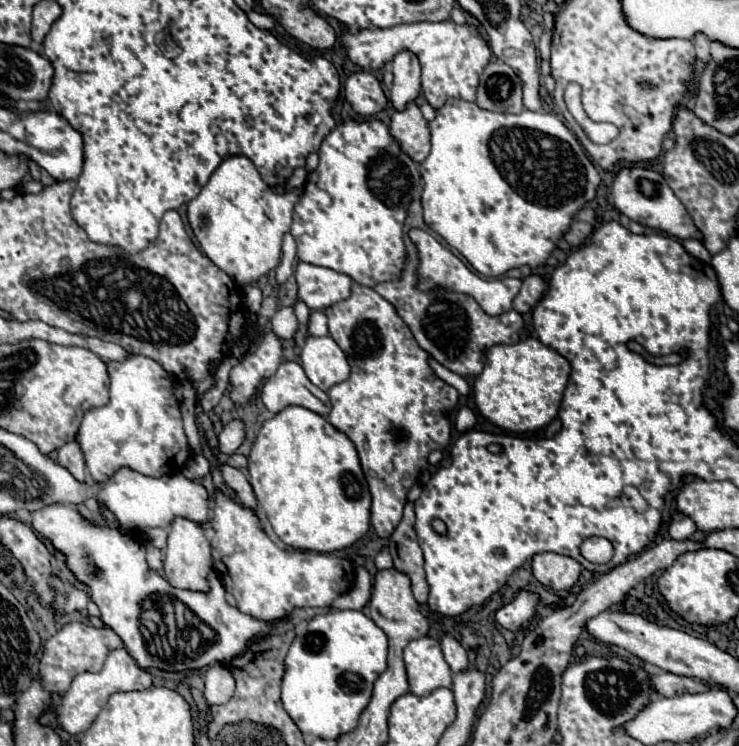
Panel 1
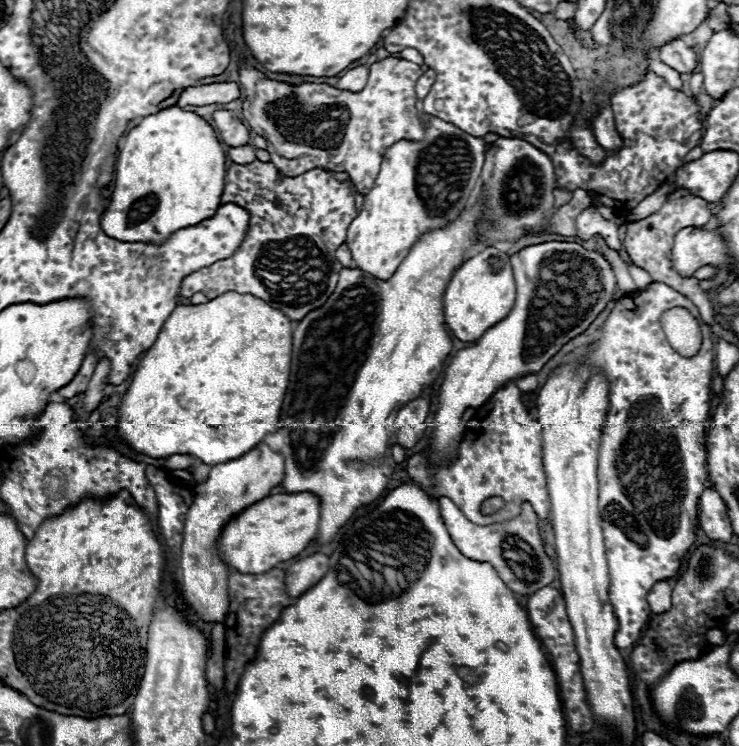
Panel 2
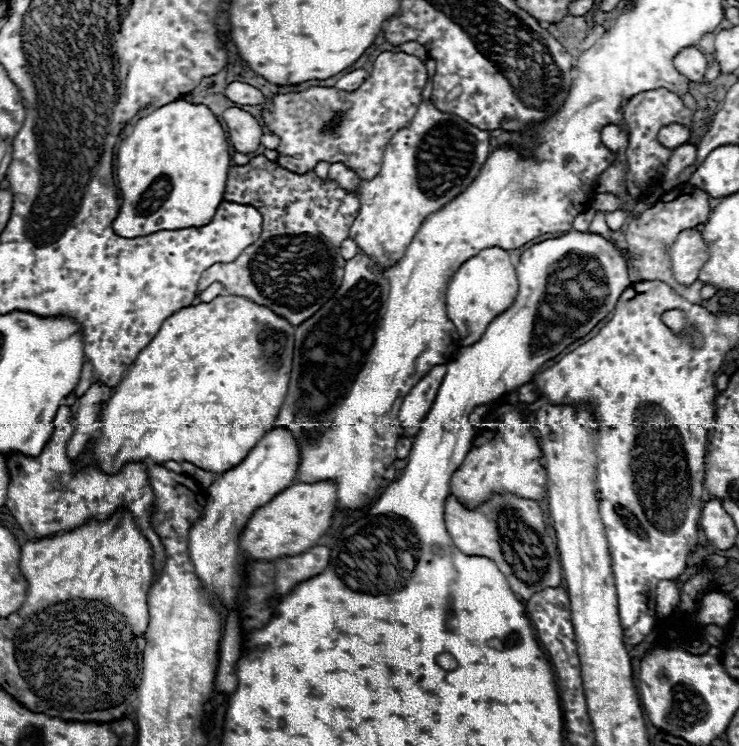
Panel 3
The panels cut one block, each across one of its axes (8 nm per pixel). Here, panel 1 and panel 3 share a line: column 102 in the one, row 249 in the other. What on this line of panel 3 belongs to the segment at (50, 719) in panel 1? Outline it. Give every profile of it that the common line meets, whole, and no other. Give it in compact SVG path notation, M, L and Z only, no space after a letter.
M696 228L682 230L668 248L672 274L678 284L690 286L698 280L698 272L706 262L706 244Z

